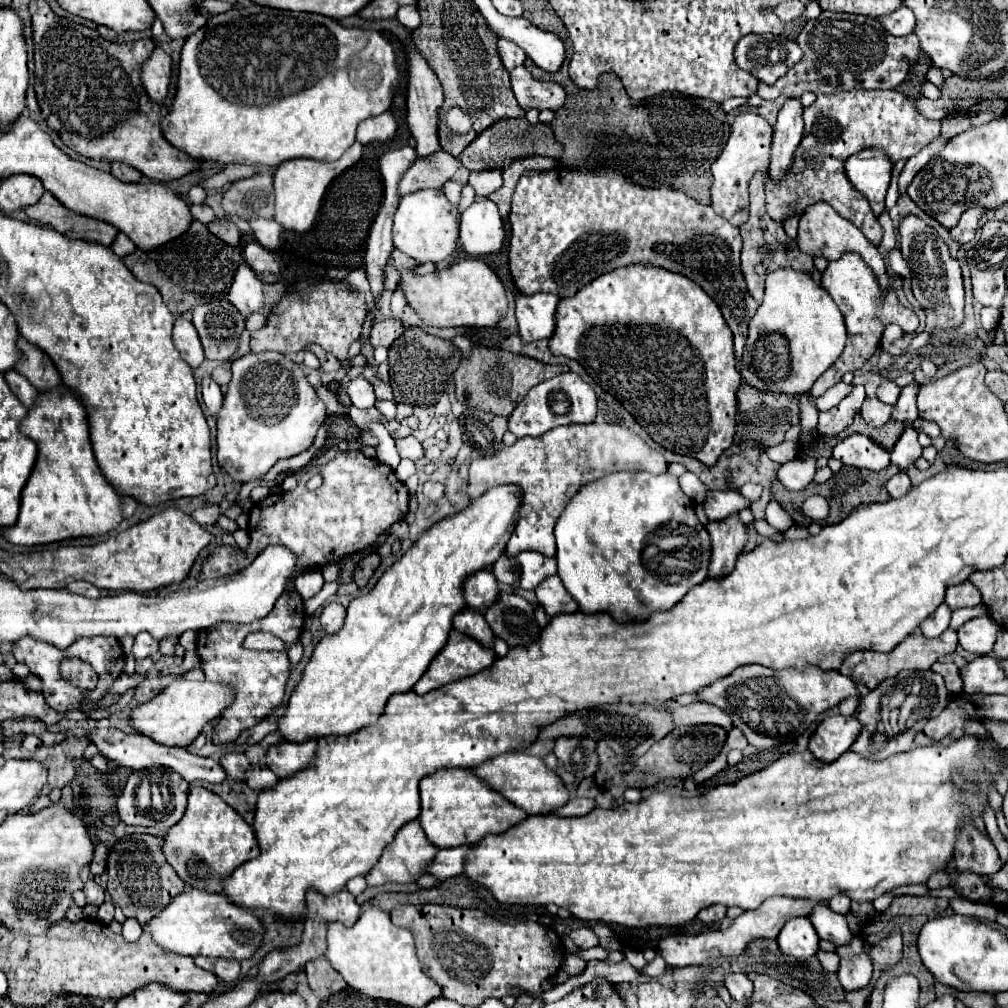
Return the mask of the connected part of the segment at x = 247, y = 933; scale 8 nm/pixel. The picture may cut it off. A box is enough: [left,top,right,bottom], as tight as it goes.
[145,888,265,958]

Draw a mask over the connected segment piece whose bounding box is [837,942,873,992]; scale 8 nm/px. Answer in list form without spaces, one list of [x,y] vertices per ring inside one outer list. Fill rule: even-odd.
[[[865,942],[865,952],[841,960],[837,976],[839,976],[839,982],[841,982],[845,992],[861,990],[869,984],[871,974],[873,974],[873,966],[871,966],[871,960],[869,960],[869,954],[867,954],[870,947],[871,945]]]

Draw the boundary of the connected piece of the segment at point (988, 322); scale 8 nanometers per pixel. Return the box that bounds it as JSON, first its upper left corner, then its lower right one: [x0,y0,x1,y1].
[981,308,999,332]

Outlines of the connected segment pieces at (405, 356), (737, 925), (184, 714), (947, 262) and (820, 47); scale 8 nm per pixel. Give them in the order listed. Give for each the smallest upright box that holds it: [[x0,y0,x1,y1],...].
[[389,328,461,406],[659,898,817,968],[129,678,233,748],[899,216,963,330],[757,12,919,100]]

